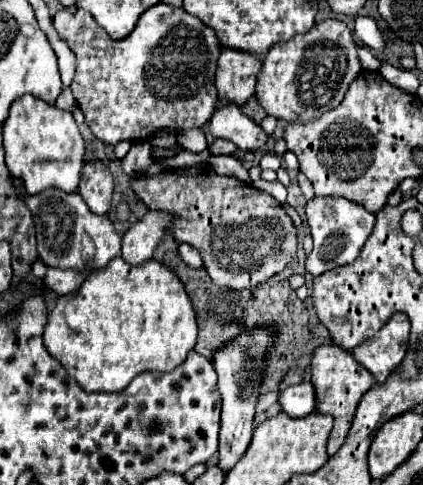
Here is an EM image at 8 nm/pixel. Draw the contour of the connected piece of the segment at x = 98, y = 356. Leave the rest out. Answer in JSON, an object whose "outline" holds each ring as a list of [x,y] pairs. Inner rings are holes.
{"outline":[[[120,256],[110,260],[110,264],[104,268],[104,270],[98,270],[98,272],[90,272],[86,276],[86,280],[82,282],[82,286],[72,292],[72,294],[66,294],[66,296],[58,296],[56,298],[56,304],[54,308],[50,310],[50,316],[48,316],[48,324],[44,326],[44,346],[48,348],[48,352],[66,368],[66,372],[86,390],[86,392],[122,392],[130,380],[142,372],[172,372],[176,366],[180,366],[188,352],[194,348],[196,344],[196,336],[198,336],[198,324],[196,324],[196,314],[194,314],[194,308],[192,308],[192,302],[184,290],[184,284],[180,282],[180,278],[170,270],[166,268],[164,264],[156,262],[156,260],[148,260],[144,264],[138,264],[138,266],[130,266],[126,264]]]}

